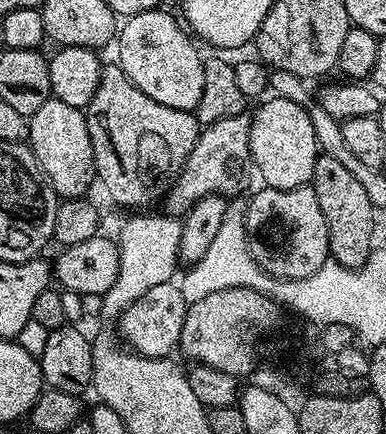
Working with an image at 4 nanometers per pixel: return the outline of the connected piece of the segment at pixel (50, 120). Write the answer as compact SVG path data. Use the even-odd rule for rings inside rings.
M50 99L35 110L33 116L28 117L29 139L27 141L32 148L35 158L39 162L41 171L49 180L49 185L58 197L66 200L76 200L84 197L85 192L92 184L95 184L95 169L93 167L93 147L91 146L91 134L87 134L87 122L85 121L84 111L75 106L67 106L67 102L59 102Z

